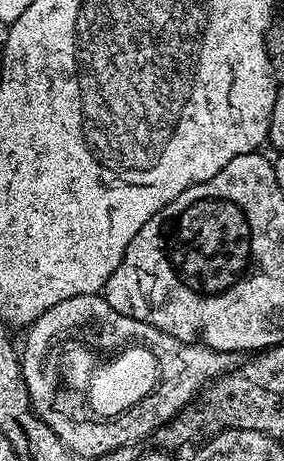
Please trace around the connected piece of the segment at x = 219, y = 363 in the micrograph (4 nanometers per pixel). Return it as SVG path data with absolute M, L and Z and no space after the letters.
M89 294L88 296L72 296L68 300L60 300L60 304L56 304L52 308L48 308L48 312L44 312L44 316L40 316L25 331L26 347L23 345L20 350L22 360L22 375L28 384L28 392L30 393L30 403L34 405L34 413L38 414L42 408L46 408L46 404L52 400L54 394L54 374L46 372L46 362L44 362L44 334L46 332L64 332L64 322L66 326L70 326L68 330L68 348L78 348L78 346L90 346L90 344L98 344L98 346L118 346L124 344L132 338L150 338L152 336L152 358L156 364L156 386L152 390L158 388L158 384L166 378L166 376L178 376L182 370L192 368L196 380L205 380L207 384L216 378L224 376L226 373L232 372L238 366L241 366L244 358L237 350L213 350L207 346L199 346L196 342L181 342L172 336L168 336L164 332L160 332L156 328L152 328L148 324L144 324L140 320L132 320L132 316L124 316L120 312L116 312L106 303L105 297L98 294Z

